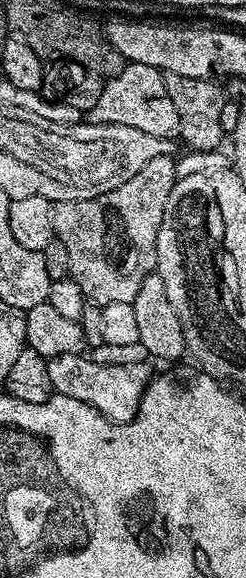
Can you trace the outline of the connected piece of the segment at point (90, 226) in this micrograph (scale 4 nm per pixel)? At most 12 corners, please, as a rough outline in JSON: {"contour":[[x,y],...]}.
{"contour":[[171,156],[100,197],[53,204],[69,278],[132,303],[158,266]]}

